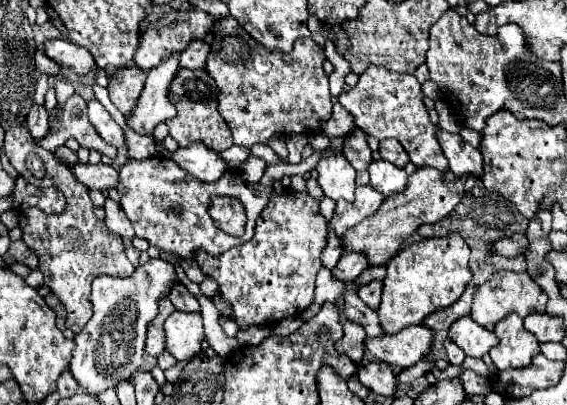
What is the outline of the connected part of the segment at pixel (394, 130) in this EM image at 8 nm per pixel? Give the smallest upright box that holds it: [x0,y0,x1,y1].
[339,64,447,170]

